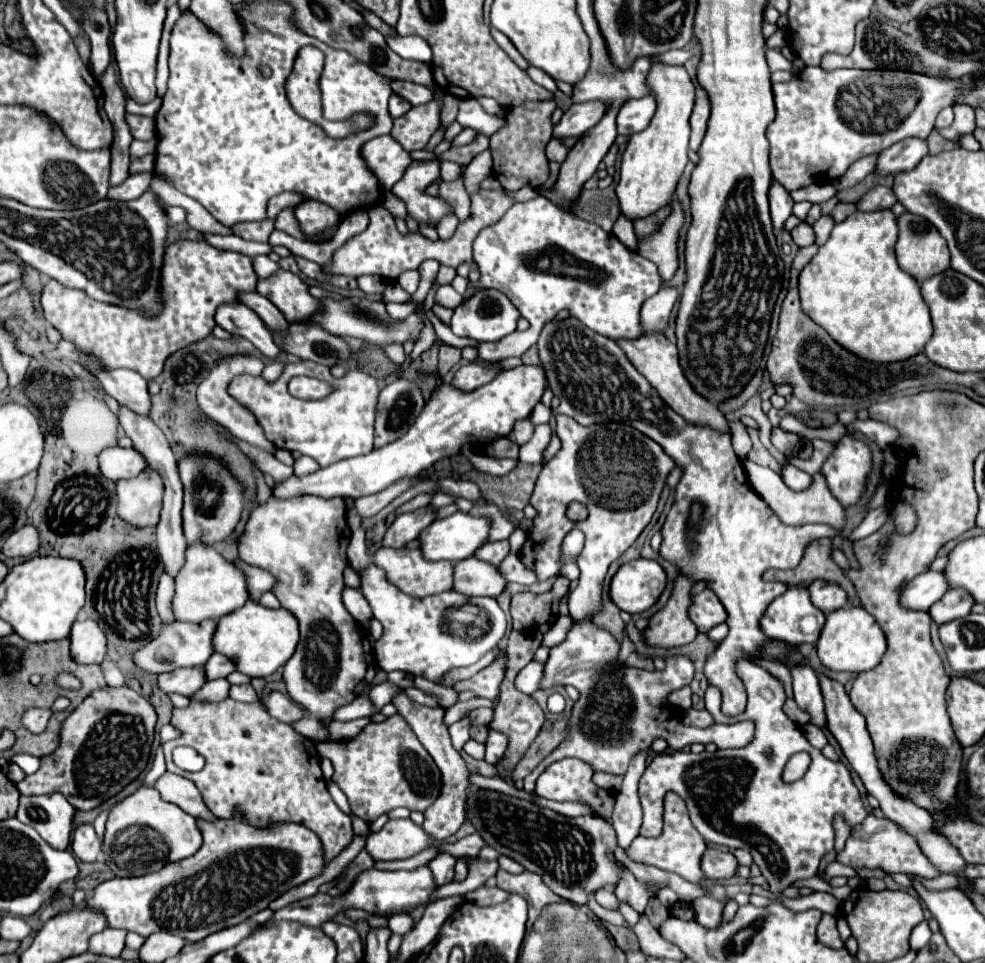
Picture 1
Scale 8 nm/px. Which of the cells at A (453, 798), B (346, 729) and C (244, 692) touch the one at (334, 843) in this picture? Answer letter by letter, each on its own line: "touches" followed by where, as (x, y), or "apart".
A: apart
B: apart
C: touches (244, 702)

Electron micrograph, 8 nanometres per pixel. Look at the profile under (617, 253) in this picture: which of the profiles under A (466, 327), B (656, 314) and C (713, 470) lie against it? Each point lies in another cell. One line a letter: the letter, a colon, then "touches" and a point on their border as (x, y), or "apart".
A: touches (505, 297)
B: touches (641, 308)
C: touches (592, 329)

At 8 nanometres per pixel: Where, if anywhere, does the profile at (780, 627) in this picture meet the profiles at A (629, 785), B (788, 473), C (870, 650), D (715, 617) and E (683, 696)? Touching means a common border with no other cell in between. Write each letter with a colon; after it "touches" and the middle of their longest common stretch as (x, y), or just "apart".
A: apart
B: apart
C: touches (822, 629)
D: apart
E: apart

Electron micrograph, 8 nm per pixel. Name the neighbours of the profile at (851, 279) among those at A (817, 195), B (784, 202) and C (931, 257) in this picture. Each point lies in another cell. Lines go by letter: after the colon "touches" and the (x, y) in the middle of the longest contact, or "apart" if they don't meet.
A: apart
B: apart
C: touches (896, 257)

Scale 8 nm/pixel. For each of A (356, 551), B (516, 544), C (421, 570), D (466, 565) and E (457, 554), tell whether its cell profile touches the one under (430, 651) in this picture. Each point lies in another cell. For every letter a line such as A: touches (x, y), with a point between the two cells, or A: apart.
A: touches (364, 565)
B: apart
C: touches (402, 590)
D: touches (473, 596)
E: apart

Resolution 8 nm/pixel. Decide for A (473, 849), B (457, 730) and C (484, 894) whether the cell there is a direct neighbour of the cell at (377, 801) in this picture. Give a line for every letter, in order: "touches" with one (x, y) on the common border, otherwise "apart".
A: apart
B: apart
C: apart

